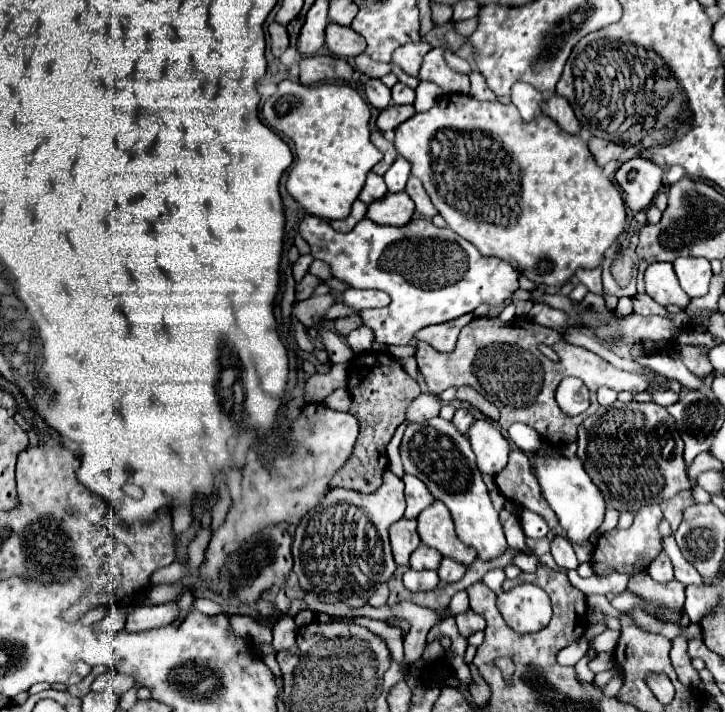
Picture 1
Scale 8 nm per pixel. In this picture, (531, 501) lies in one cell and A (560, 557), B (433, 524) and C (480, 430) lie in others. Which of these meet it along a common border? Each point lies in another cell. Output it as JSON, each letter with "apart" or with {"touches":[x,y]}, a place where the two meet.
{"A":{"touches":[562,537]},"B":"apart","C":{"touches":[505,465]}}

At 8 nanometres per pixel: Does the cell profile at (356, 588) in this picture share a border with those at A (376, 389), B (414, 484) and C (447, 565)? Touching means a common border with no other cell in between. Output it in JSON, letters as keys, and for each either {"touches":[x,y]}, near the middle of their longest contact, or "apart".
{"A":{"touches":[358,490]},"B":{"touches":[404,497]},"C":"apart"}

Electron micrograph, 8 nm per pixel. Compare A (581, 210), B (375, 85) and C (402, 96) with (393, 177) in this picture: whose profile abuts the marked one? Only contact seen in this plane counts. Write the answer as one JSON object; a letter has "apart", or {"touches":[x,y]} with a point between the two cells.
{"A":{"touches":[408,161]},"B":"apart","C":"apart"}

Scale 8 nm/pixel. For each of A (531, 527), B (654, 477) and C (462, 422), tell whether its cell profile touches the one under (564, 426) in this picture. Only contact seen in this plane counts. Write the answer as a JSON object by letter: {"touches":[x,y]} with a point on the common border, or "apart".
{"A":"apart","B":{"touches":[583,421]},"C":"apart"}

